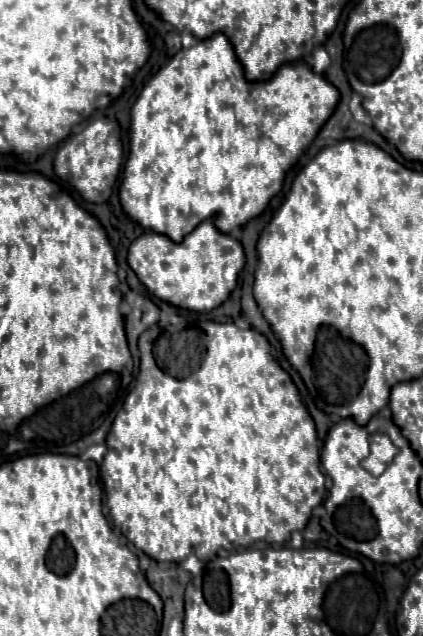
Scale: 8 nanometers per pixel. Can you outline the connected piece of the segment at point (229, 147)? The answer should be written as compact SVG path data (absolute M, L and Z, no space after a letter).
M215 34L209 40L199 40L197 44L193 44L191 48L183 48L181 52L177 52L173 56L173 60L161 68L143 88L143 92L139 94L133 110L131 110L131 150L129 150L129 158L123 170L123 182L119 188L119 198L121 198L121 206L123 210L137 220L143 228L151 228L159 234L169 236L171 240L183 240L197 224L201 224L205 218L213 218L219 226L221 232L229 234L233 228L239 228L243 224L247 224L251 218L259 216L265 206L269 204L269 200L281 190L285 174L289 172L289 168L297 162L297 158L303 154L303 150L315 140L317 132L321 130L321 126L329 120L329 116L333 114L335 106L339 102L339 90L325 78L319 76L317 72L313 72L305 62L297 62L297 64L285 64L281 66L273 78L265 80L265 82L249 82L243 74L243 68L235 56L233 44L229 42L229 38L225 34Z

